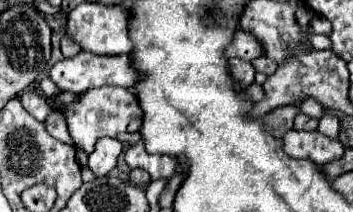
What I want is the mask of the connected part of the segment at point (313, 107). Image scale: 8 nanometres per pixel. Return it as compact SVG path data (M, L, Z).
M305 99L303 101L303 105L297 105L299 107L299 111L301 113L305 113L305 115L309 115L309 117L321 117L323 115L323 107L321 107L321 103L317 103L315 99Z

